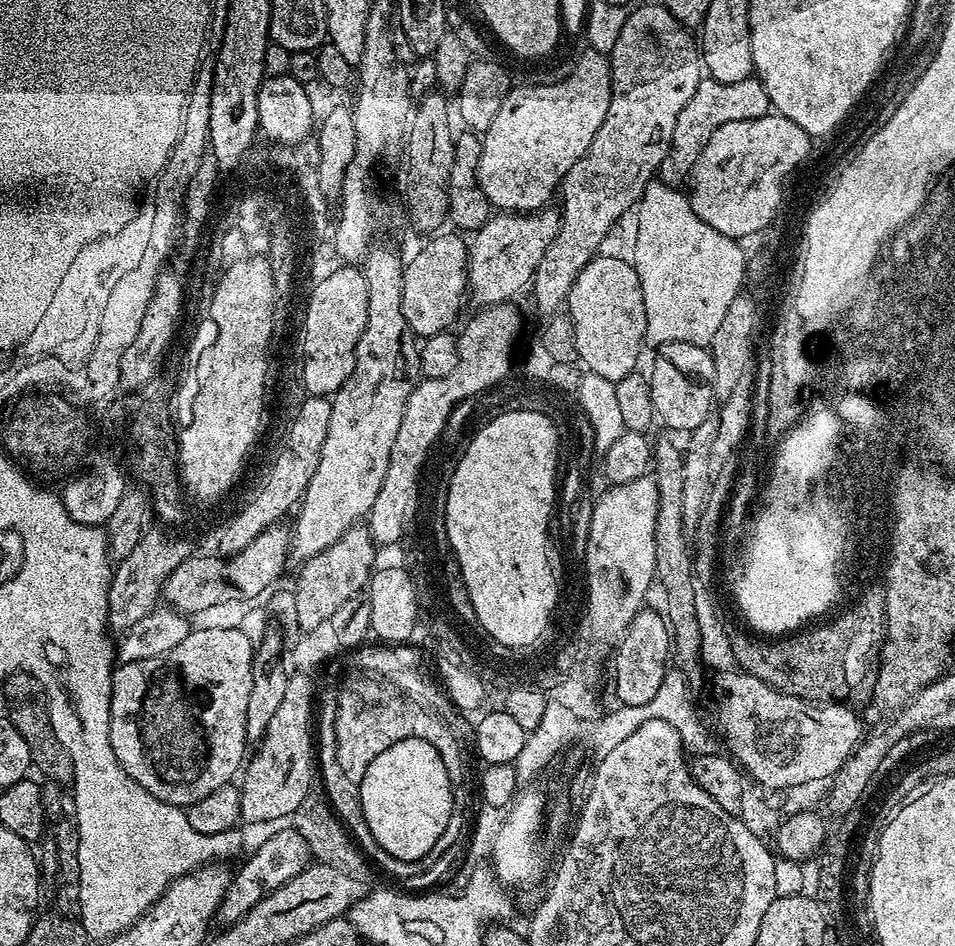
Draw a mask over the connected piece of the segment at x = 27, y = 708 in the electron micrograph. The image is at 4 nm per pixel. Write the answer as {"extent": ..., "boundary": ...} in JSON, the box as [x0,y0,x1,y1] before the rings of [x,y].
{"extent":[3,670,74,785],"boundary":[[[13,670],[8,676],[3,677],[4,704],[8,721],[26,738],[26,746],[30,746],[30,758],[35,771],[40,771],[48,780],[56,784],[71,785],[74,766],[70,754],[66,754],[66,746],[58,742],[58,734],[54,734],[50,702],[44,693],[45,685],[39,675],[31,676],[28,672]]]}

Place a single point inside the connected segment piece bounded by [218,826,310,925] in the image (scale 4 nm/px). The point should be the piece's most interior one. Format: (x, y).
(283, 855)

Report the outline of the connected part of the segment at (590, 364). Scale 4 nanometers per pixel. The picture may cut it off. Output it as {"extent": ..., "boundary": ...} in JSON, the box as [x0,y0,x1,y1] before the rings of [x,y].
{"extent":[566,254,646,380],"boundary":[[[597,254],[592,261],[574,278],[574,286],[570,286],[566,301],[566,315],[570,318],[574,330],[576,355],[579,363],[585,364],[587,371],[598,378],[621,380],[626,374],[637,371],[640,351],[646,348],[646,306],[642,302],[642,286],[638,282],[638,274],[627,259],[620,256],[604,256]]]}

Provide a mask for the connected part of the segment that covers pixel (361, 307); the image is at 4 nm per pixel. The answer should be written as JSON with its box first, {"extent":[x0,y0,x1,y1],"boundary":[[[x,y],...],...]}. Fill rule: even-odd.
{"extent":[305,268,366,396],"boundary":[[[352,268],[338,271],[316,290],[309,308],[307,327],[307,368],[305,379],[311,389],[310,396],[336,395],[336,392],[350,378],[356,361],[358,338],[366,324],[366,281]]]}

